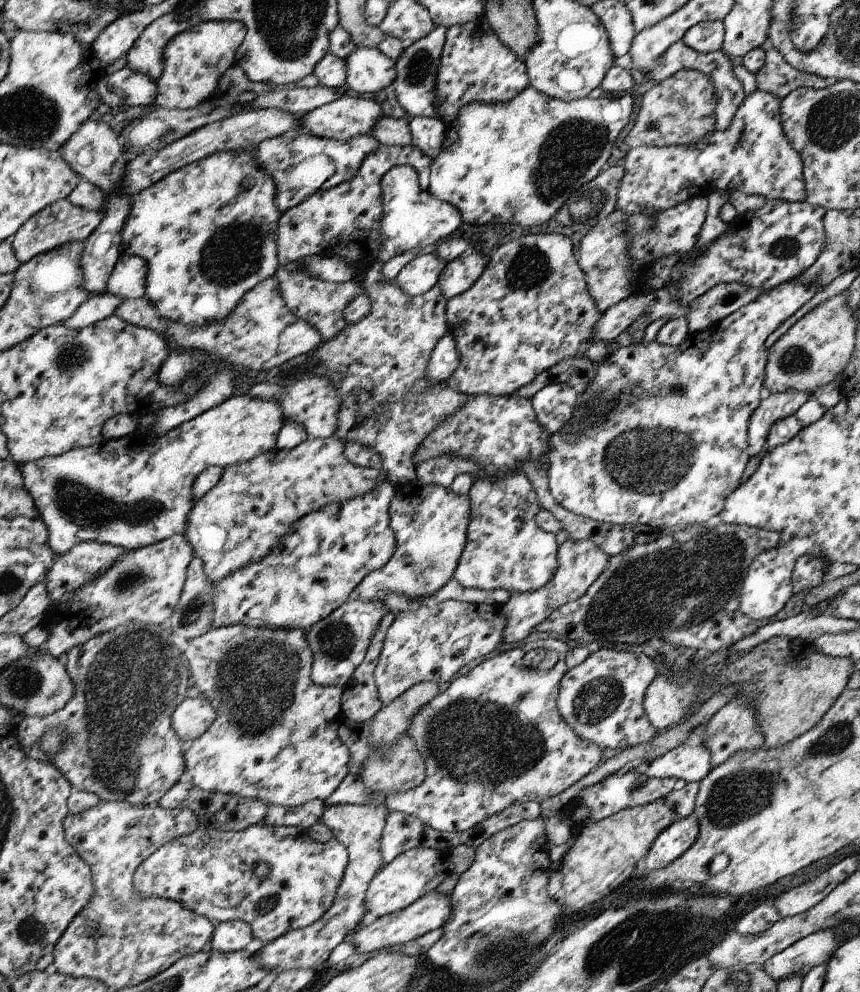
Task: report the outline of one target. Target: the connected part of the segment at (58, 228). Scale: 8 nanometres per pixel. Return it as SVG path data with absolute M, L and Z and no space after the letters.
M70 199L58 201L52 207L46 208L45 211L40 211L21 228L21 231L13 239L19 259L23 263L27 263L42 253L53 251L56 247L72 241L84 241L101 223L104 211L105 206L100 211L90 211L75 205Z

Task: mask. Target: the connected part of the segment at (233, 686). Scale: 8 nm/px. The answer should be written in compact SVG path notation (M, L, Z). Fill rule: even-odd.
M244 623L231 624L225 627L211 628L206 634L193 638L189 642L188 648L183 652L189 660L191 670L192 686L200 690L192 690L194 694L206 696L211 700L213 707L217 710L216 720L210 728L197 739L194 739L192 746L186 750L184 757L187 760L186 774L190 784L200 787L205 791L220 791L224 794L242 795L260 799L265 805L278 805L281 807L292 808L306 804L314 799L325 801L341 786L346 775L349 774L350 751L340 740L337 730L343 712L343 696L345 689L341 686L322 686L314 683L311 679L311 671L315 662L314 652L307 639L308 629L302 627L250 627Z

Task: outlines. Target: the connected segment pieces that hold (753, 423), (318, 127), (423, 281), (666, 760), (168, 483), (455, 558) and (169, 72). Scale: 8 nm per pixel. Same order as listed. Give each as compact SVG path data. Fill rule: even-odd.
M788 390L772 393L768 398L761 400L760 406L753 412L749 426L749 452L751 456L764 450L766 436L774 423L786 417L796 415L797 410L808 402L808 391Z
M338 97L327 105L302 116L303 133L347 141L358 135L370 135L384 114L373 99Z
M420 254L398 273L395 280L409 295L421 295L439 282L445 266L437 254Z
M700 741L685 742L654 761L643 760L632 771L649 777L674 777L682 783L700 782L713 769L711 752Z
M247 394L239 395L237 397L231 397L226 399L223 403L220 403L216 407L212 407L208 411L204 411L193 419L187 420L180 426L165 432L163 435L143 435L142 433L134 433L132 435L126 435L119 439L103 440L89 447L78 447L71 451L65 452L61 455L52 455L41 458L40 460L33 460L29 463L20 464L23 475L25 476L26 486L29 491L33 493L34 498L37 500L38 508L45 516L46 524L49 524L50 529L50 542L54 552L57 556L68 555L73 548L76 548L78 544L88 541L94 541L100 544L111 544L124 547L128 550L139 549L154 543L160 543L161 540L169 539L175 534L182 534L185 532L187 523L190 519L191 511L195 506L195 496L193 495L195 481L198 480L202 472L205 472L210 467L225 467L228 465L235 465L238 463L248 463L249 460L274 450L277 446L277 436L281 432L281 428L284 426L284 413L282 412L281 405L276 401L260 400L254 397L249 397Z
M410 481L401 485L393 485L396 489L396 494L393 496L392 507L390 507L390 513L392 518L389 520L390 528L396 533L396 550L393 551L393 558L385 564L384 567L373 570L369 575L365 576L364 582L358 586L359 598L363 601L369 600L381 600L384 602L385 596L390 593L396 593L399 595L407 596L411 599L421 599L425 596L432 596L435 592L438 592L442 586L444 586L452 577L453 572L457 570L457 564L461 555L465 552L465 548L468 544L468 528L471 523L471 498L468 494L458 495L451 487L444 487L437 484L422 484Z
M210 21L188 25L165 47L165 70L157 82L155 106L162 109L191 109L214 96L219 81L236 65L236 54L248 36L247 26L240 21Z

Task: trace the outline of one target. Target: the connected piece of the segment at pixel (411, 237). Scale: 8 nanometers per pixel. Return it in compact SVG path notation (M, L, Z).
M410 165L391 169L382 180L382 193L385 212L380 242L374 245L379 250L377 261L384 263L399 252L418 252L421 248L432 246L434 242L450 236L463 224L461 213L454 205L442 202L433 193L421 187L417 172Z

